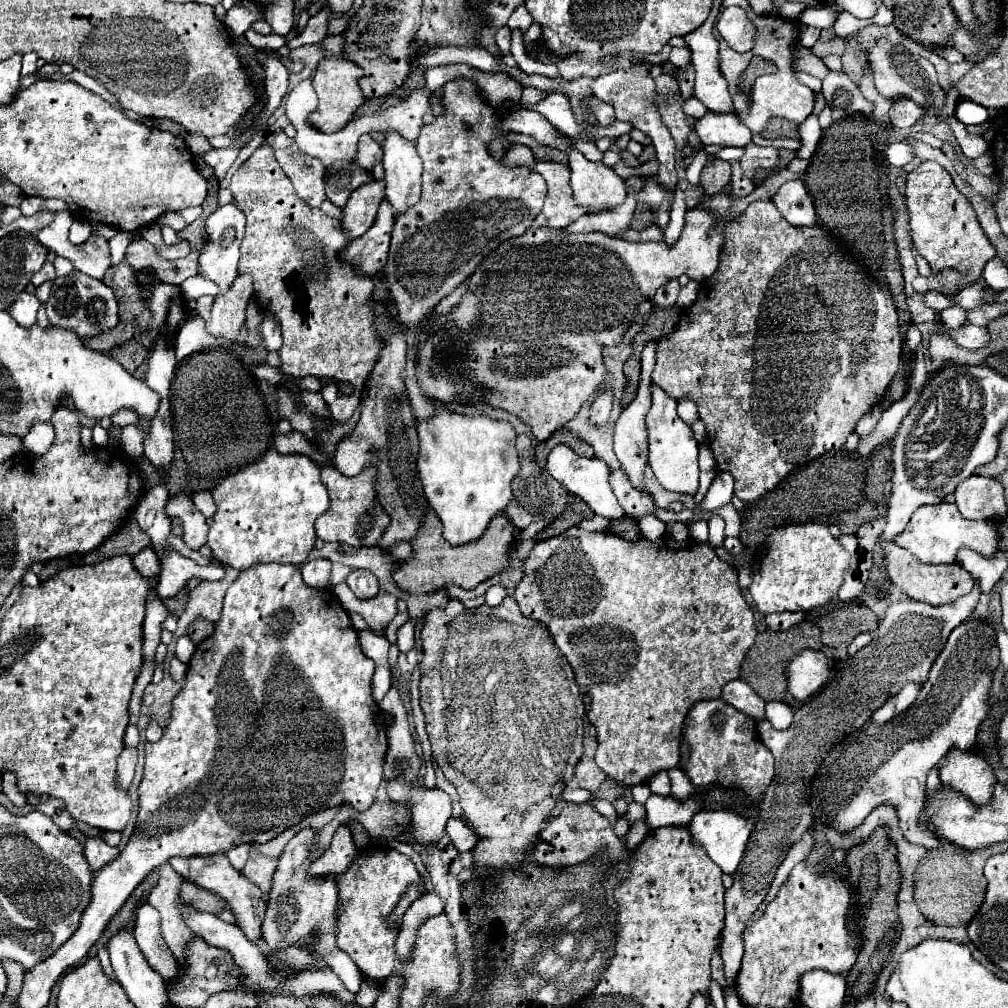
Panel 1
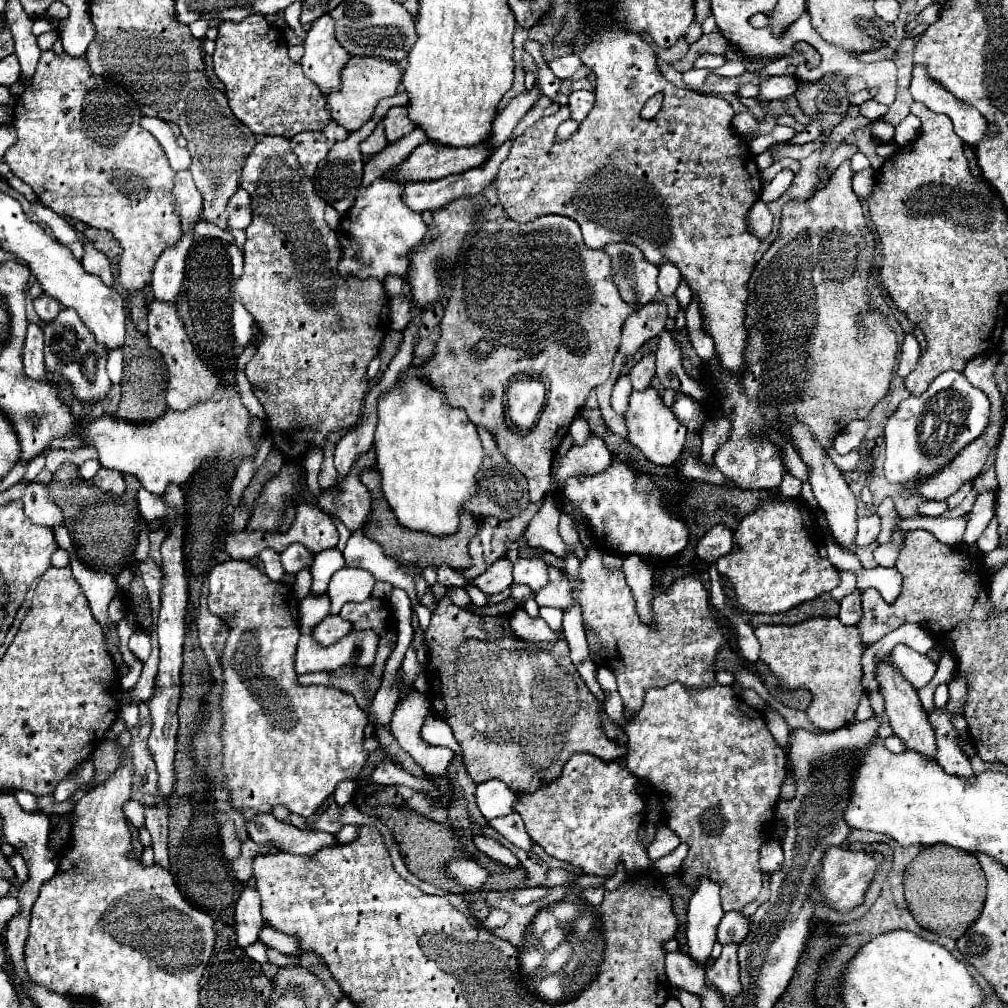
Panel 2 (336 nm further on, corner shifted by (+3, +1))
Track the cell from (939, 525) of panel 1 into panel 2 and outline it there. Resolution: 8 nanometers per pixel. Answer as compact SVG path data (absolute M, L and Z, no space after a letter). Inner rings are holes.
M870 515L864 519L858 519L858 531L856 531L856 545L858 547L866 547L870 543L876 541L880 533L880 517L878 515Z

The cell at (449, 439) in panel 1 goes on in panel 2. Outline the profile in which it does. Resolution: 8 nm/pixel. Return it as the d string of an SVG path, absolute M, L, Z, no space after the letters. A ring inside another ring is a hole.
M416 365L408 367L398 383L378 397L378 429L374 439L376 469L382 477L382 491L398 523L412 531L430 535L454 535L458 531L458 511L476 493L476 473L482 465L482 445L476 425L462 409L446 405L444 393L426 383Z

